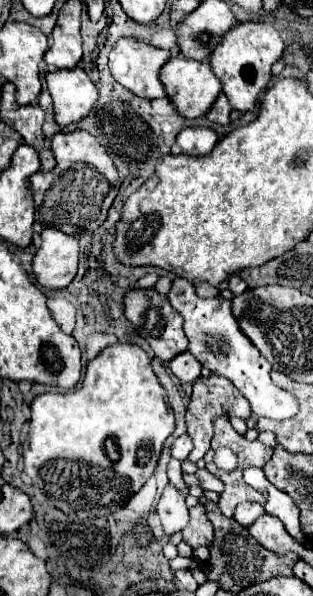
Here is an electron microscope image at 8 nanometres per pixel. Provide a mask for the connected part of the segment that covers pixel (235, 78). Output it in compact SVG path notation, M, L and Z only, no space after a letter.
M249 21L235 25L229 33L223 35L221 43L215 47L209 63L213 73L223 83L223 93L237 111L253 111L257 107L257 97L267 89L271 81L271 67L283 55L285 43L279 31L263 21Z

